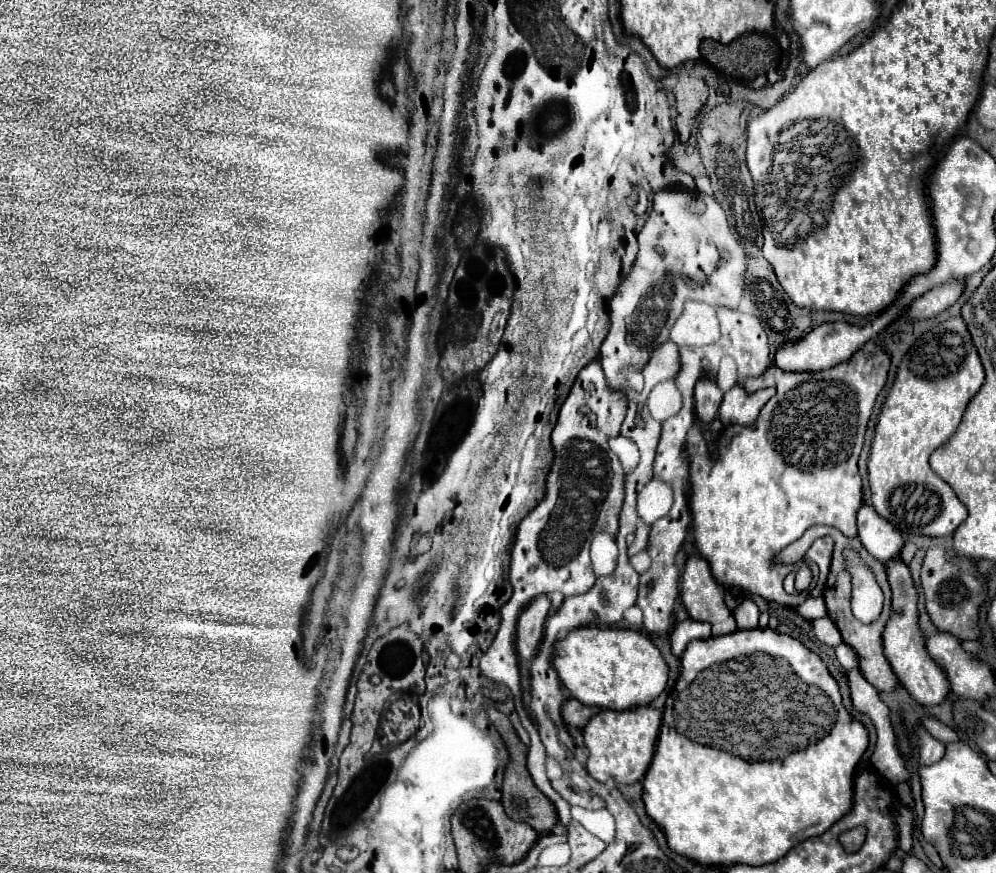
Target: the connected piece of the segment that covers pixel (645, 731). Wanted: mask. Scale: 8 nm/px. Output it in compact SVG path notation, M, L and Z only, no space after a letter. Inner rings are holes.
M637 705L627 711L605 709L591 717L583 729L583 743L589 751L585 769L601 783L613 779L619 785L631 785L643 779L655 751L655 741L661 727L661 711L651 705Z

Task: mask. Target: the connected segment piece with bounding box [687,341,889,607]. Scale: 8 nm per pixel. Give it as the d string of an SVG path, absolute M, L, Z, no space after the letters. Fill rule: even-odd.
M875 341L859 349L849 361L843 361L827 371L817 373L785 373L777 367L769 367L763 375L745 381L747 391L775 387L777 393L761 409L753 427L729 425L721 431L717 449L717 469L703 469L705 453L693 445L687 447L689 461L689 483L691 483L691 515L693 515L693 537L699 555L709 563L715 581L725 589L737 589L743 593L759 595L765 601L773 601L787 607L797 607L807 597L819 597L825 589L825 579L831 565L833 541L817 539L817 549L813 549L813 561L821 569L821 581L809 593L787 595L783 589L783 579L791 565L775 565L771 557L785 549L789 543L797 541L813 525L829 525L839 529L845 537L857 535L855 513L861 505L861 475L857 469L857 459L863 449L865 427L873 411L873 403L879 391L885 387L889 371L889 355L885 349L877 347Z

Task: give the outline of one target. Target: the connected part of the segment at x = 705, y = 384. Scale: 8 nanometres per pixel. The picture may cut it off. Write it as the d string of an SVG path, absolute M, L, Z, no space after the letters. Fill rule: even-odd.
M703 377L695 385L695 413L703 423L717 417L717 409L723 401L723 391L713 377Z

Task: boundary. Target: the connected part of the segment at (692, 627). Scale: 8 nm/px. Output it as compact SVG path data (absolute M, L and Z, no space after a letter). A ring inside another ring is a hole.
M685 619L677 623L675 629L671 631L671 653L675 657L681 657L689 641L707 639L707 637L711 637L711 625L695 621L695 619Z

